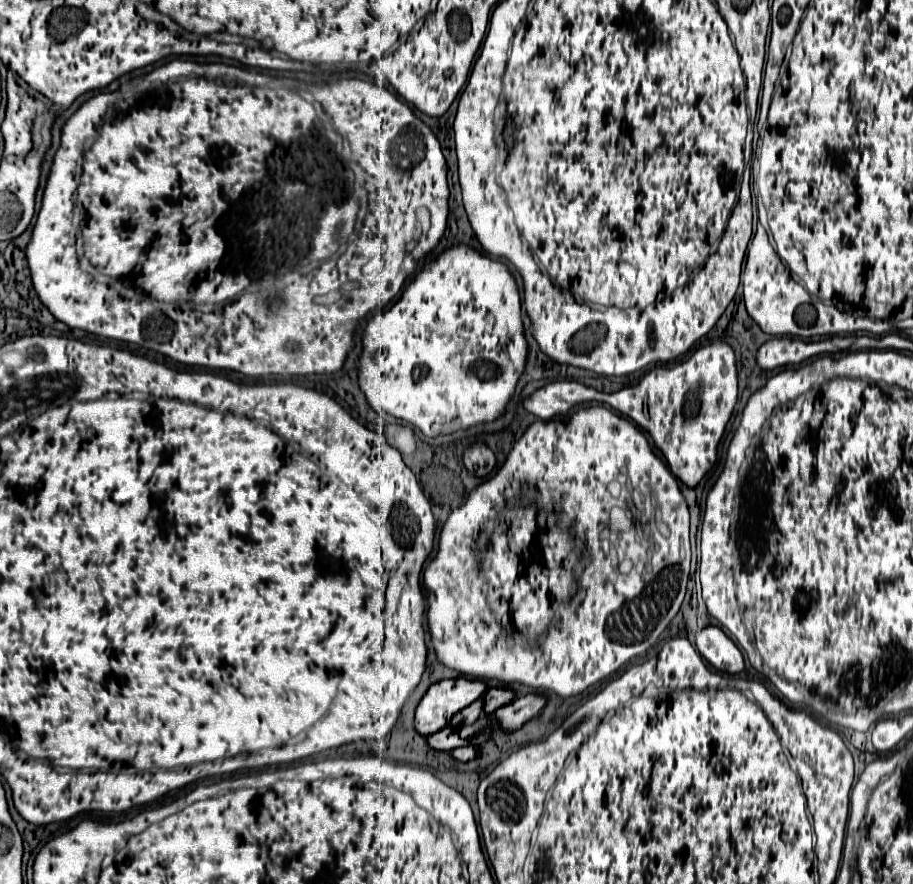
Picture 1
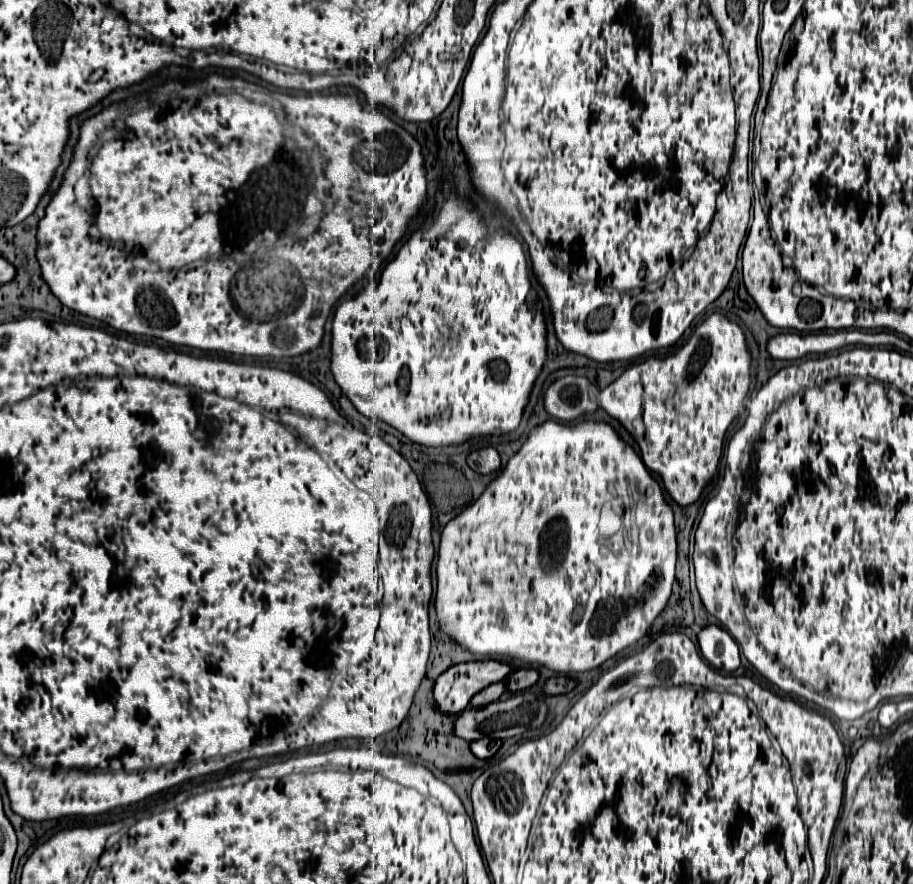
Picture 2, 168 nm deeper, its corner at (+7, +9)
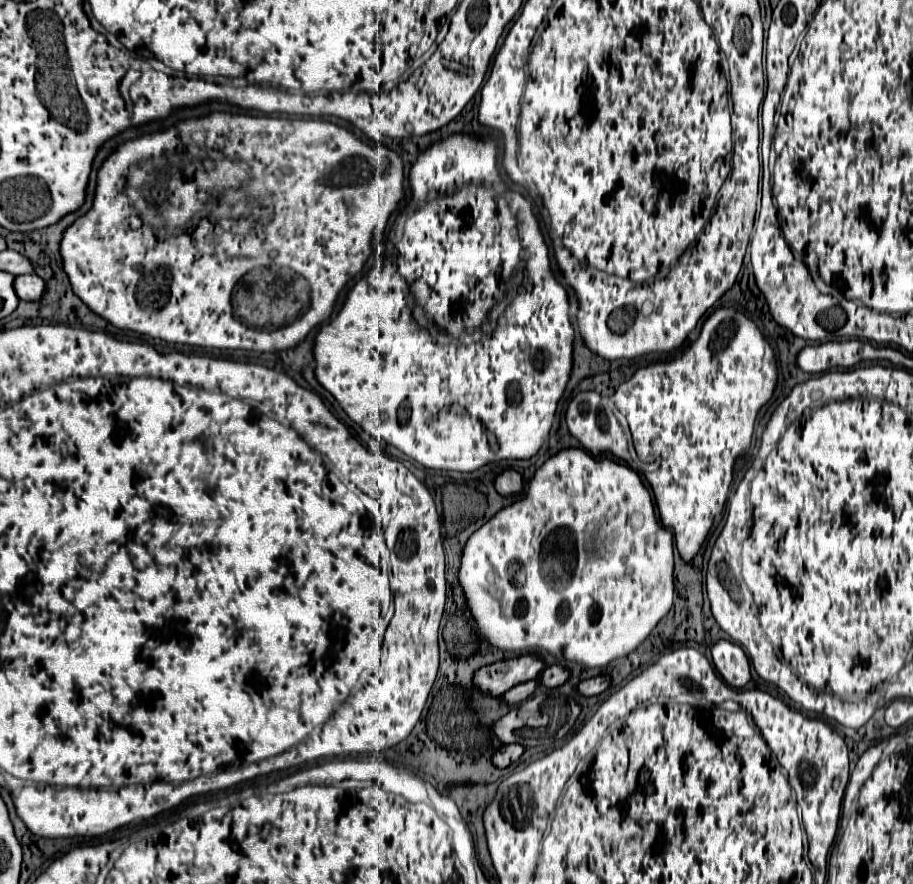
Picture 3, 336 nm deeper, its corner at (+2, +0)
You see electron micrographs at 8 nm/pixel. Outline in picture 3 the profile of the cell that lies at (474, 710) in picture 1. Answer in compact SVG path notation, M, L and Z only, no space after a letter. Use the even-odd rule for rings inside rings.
M538 679L520 683L520 685L516 685L514 689L506 691L506 693L502 695L502 699L506 699L506 703L518 703L518 701L524 701L524 699L528 699L528 697L538 689L538 685L540 685Z

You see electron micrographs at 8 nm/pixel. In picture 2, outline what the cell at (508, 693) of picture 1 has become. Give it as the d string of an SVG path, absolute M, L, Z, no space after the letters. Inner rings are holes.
M521 668L521 670L515 670L511 672L507 678L505 678L505 684L507 684L507 692L517 692L517 690L525 690L529 688L531 684L535 684L539 678L537 670L527 670L527 668Z

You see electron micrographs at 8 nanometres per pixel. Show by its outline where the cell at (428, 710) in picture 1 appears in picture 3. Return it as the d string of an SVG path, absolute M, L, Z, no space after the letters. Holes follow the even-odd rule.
M520 655L496 661L492 665L482 667L474 675L474 685L482 691L488 691L490 695L504 695L508 689L516 687L522 681L536 679L544 671L546 663L544 659L536 655Z

